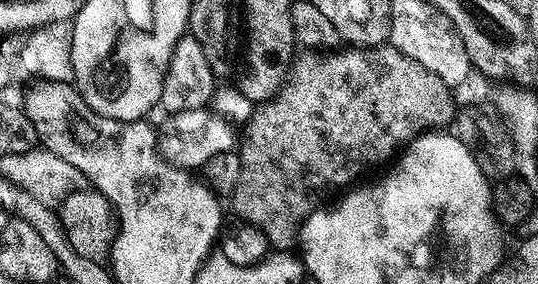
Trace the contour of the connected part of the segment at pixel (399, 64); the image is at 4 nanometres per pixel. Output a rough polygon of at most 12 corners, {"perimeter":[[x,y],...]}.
{"perimeter":[[389,43],[299,52],[245,122],[243,222],[275,250],[456,117]]}

